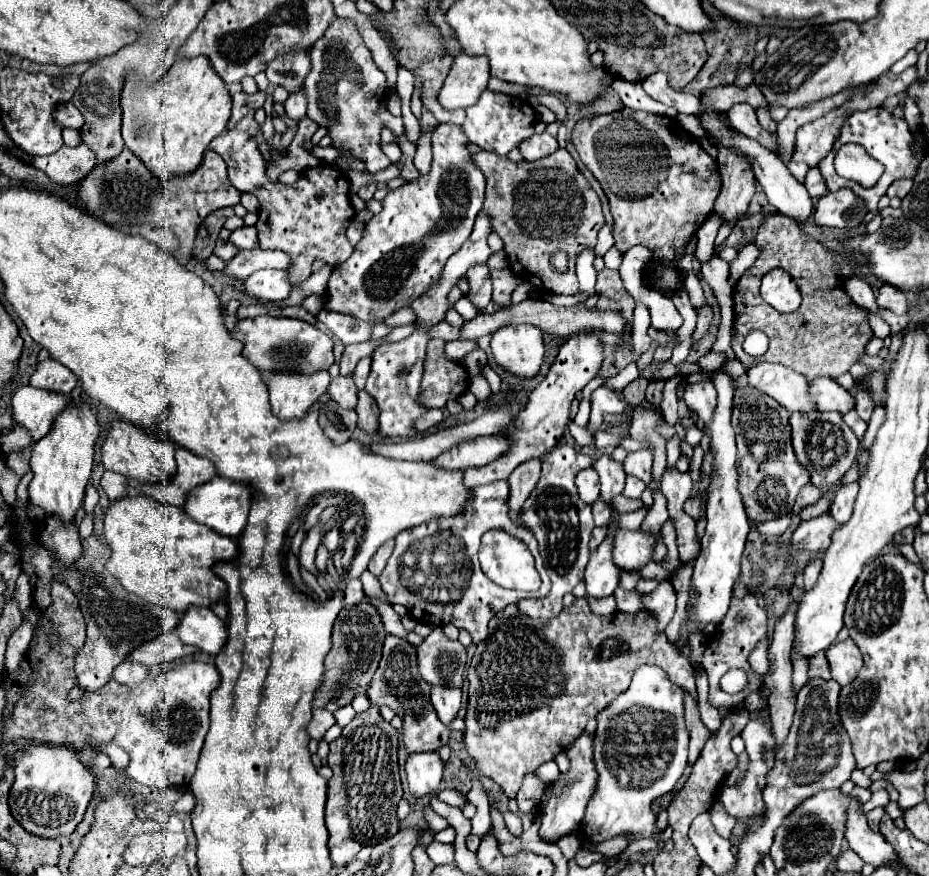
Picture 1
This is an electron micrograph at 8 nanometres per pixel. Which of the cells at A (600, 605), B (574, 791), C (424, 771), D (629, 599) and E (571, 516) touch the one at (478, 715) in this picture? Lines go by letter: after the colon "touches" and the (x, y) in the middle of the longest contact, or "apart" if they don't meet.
A: touches (597, 614)
B: touches (574, 741)
C: apart
D: touches (632, 613)
E: touches (535, 618)

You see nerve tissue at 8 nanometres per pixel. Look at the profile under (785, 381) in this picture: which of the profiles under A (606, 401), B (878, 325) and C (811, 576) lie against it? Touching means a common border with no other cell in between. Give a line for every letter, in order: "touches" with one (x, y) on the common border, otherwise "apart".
A: apart
B: apart
C: apart

